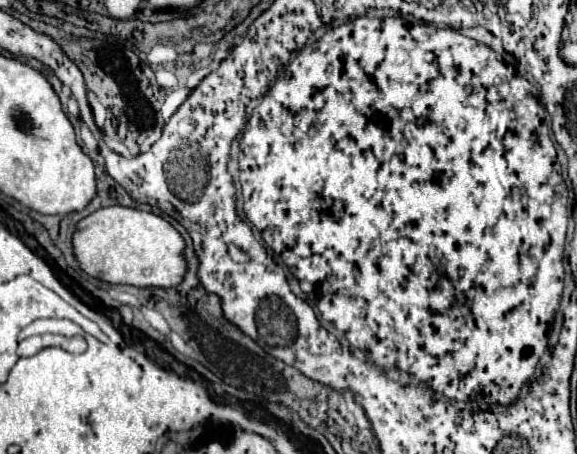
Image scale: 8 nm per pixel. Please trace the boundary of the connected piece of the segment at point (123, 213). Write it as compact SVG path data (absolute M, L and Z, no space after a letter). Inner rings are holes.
M101 207L81 219L73 233L73 253L79 267L101 281L135 287L175 287L185 273L185 241L163 217L133 207Z

